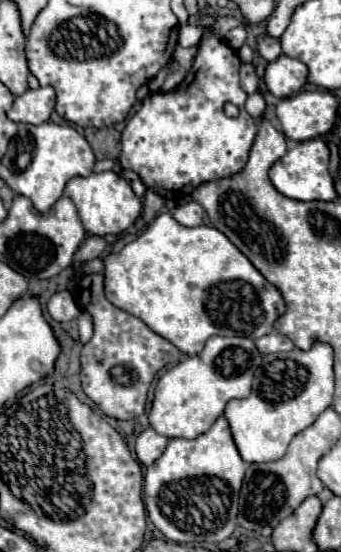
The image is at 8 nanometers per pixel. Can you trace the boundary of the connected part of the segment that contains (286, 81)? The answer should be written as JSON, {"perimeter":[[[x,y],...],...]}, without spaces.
{"perimeter":[[[280,54],[276,62],[268,62],[264,70],[264,84],[270,94],[278,98],[286,98],[296,94],[306,84],[308,68],[286,54]]]}

